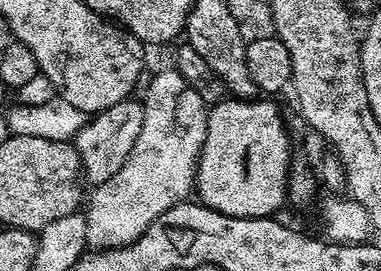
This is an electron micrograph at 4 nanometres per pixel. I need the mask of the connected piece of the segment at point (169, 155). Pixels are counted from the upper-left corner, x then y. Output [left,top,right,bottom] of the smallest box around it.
[85,66,208,249]

